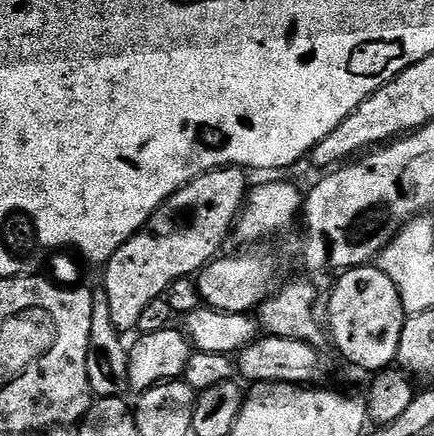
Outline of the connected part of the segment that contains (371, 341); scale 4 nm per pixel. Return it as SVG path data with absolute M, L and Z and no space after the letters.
M369 264L367 266L355 266L353 270L343 271L340 278L332 286L328 294L328 322L326 318L326 334L336 345L336 350L352 366L360 370L375 372L377 370L389 369L396 362L398 342L401 339L404 327L405 313L401 297L398 296L398 288L386 276L386 272L380 270L379 265Z

